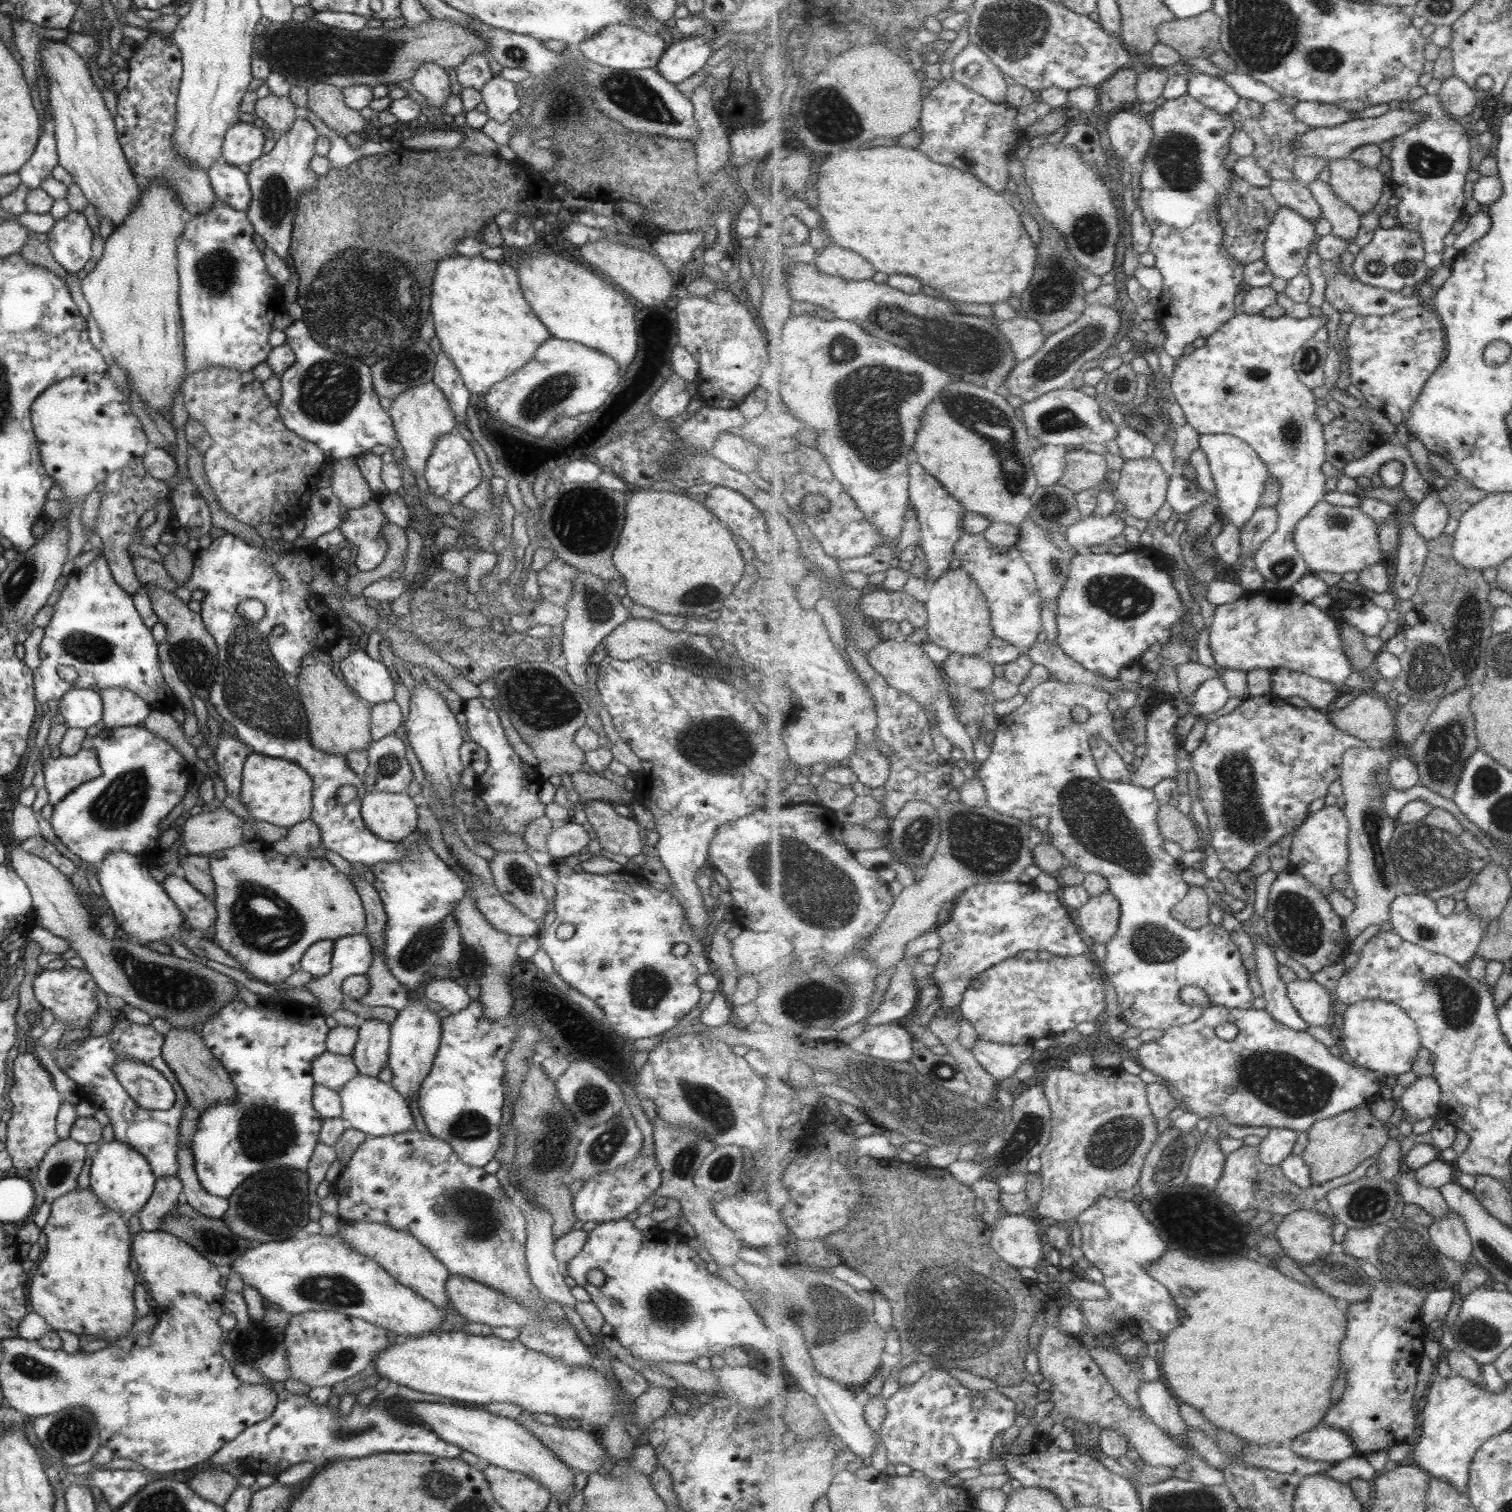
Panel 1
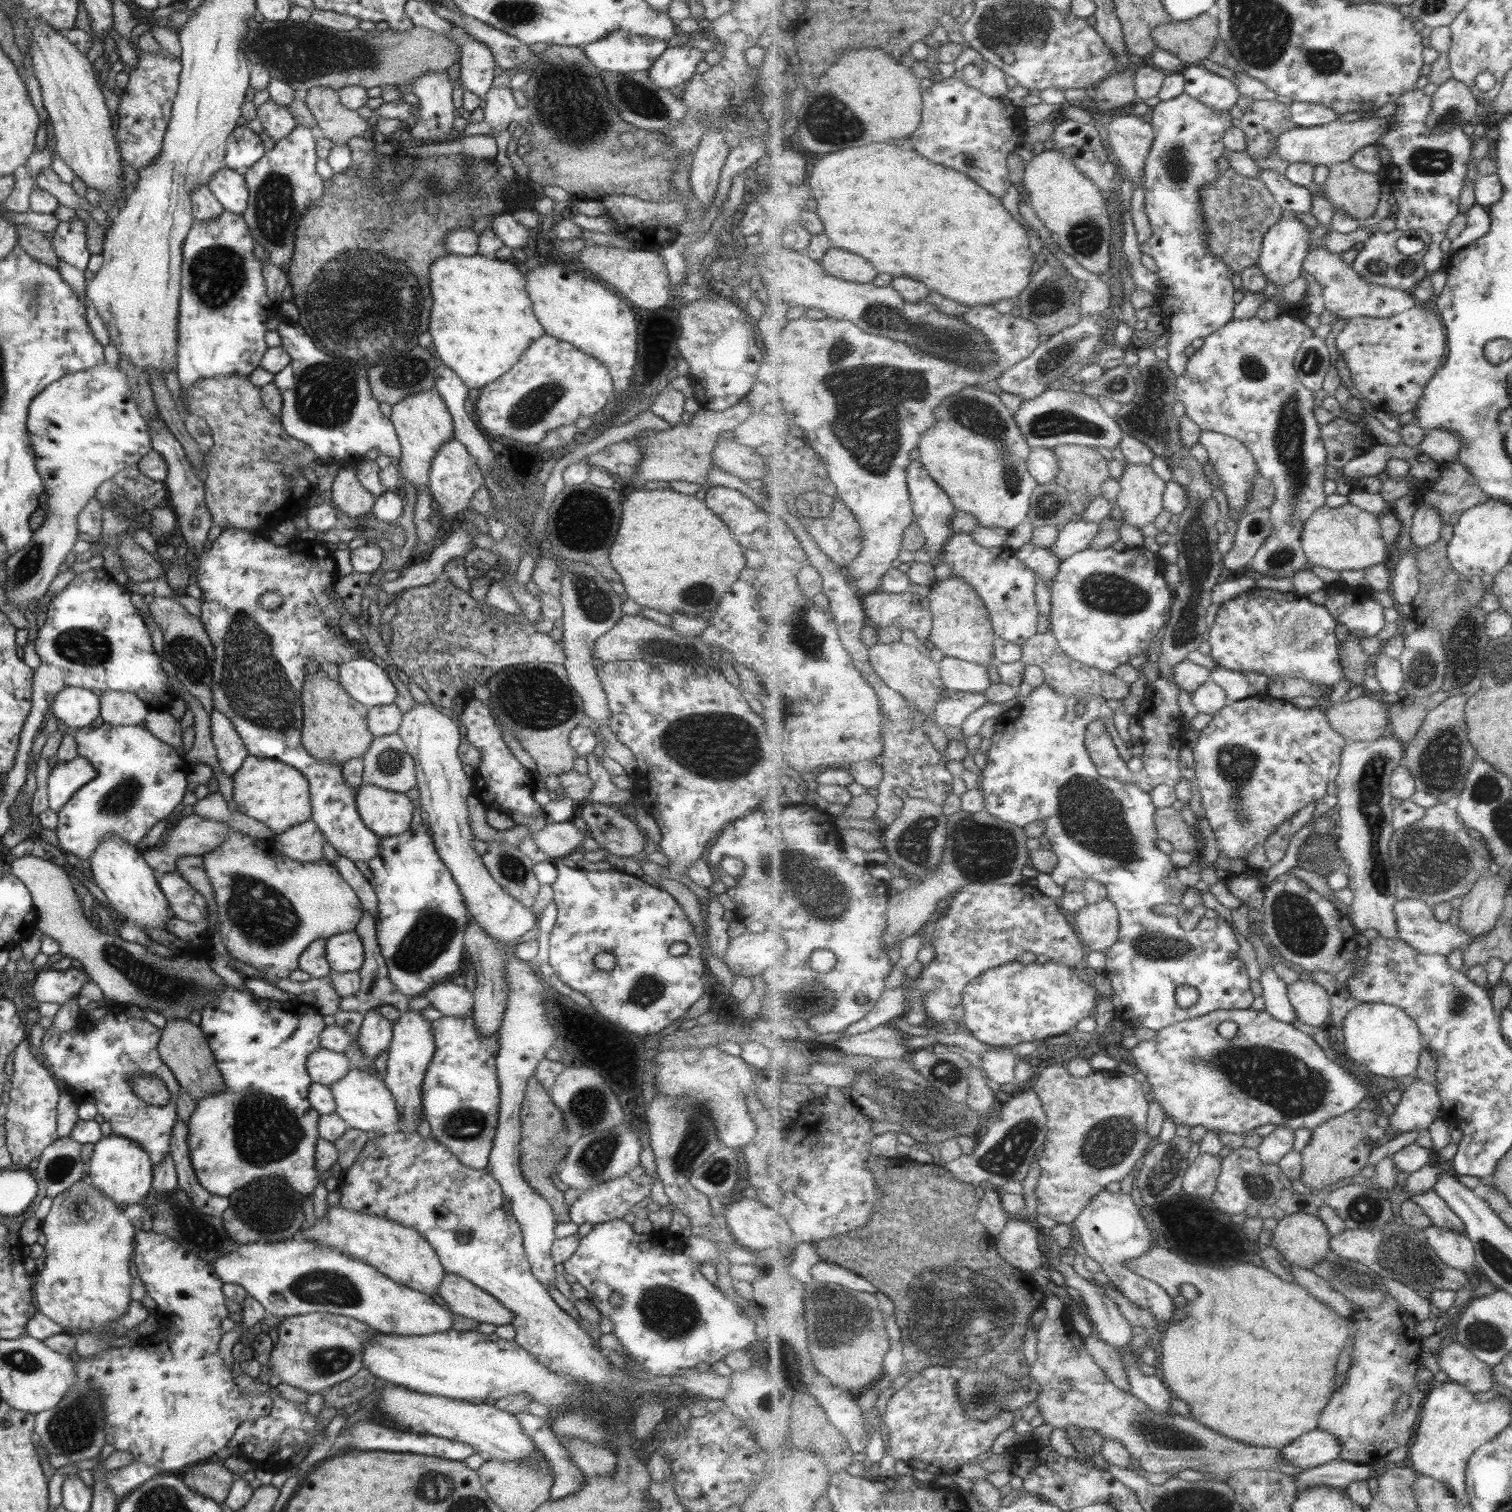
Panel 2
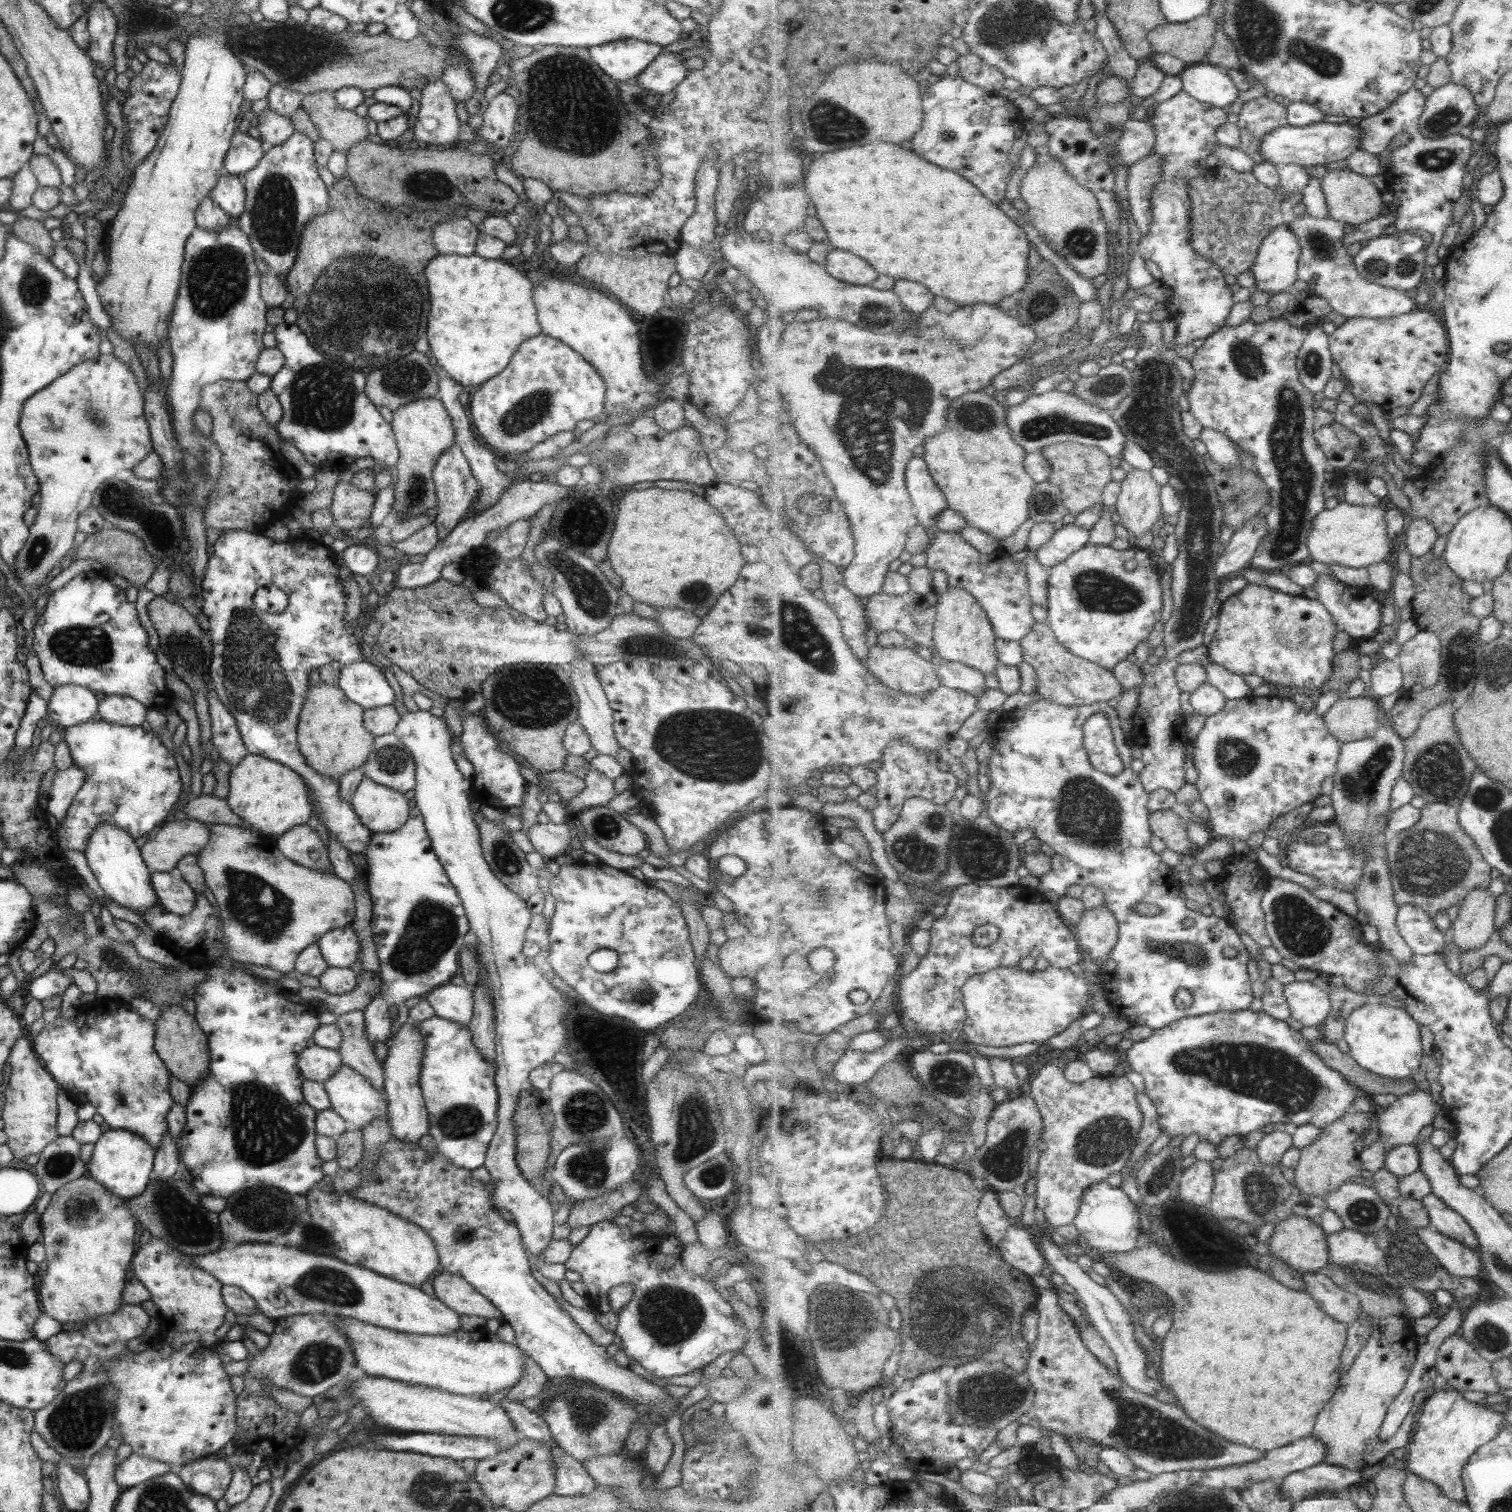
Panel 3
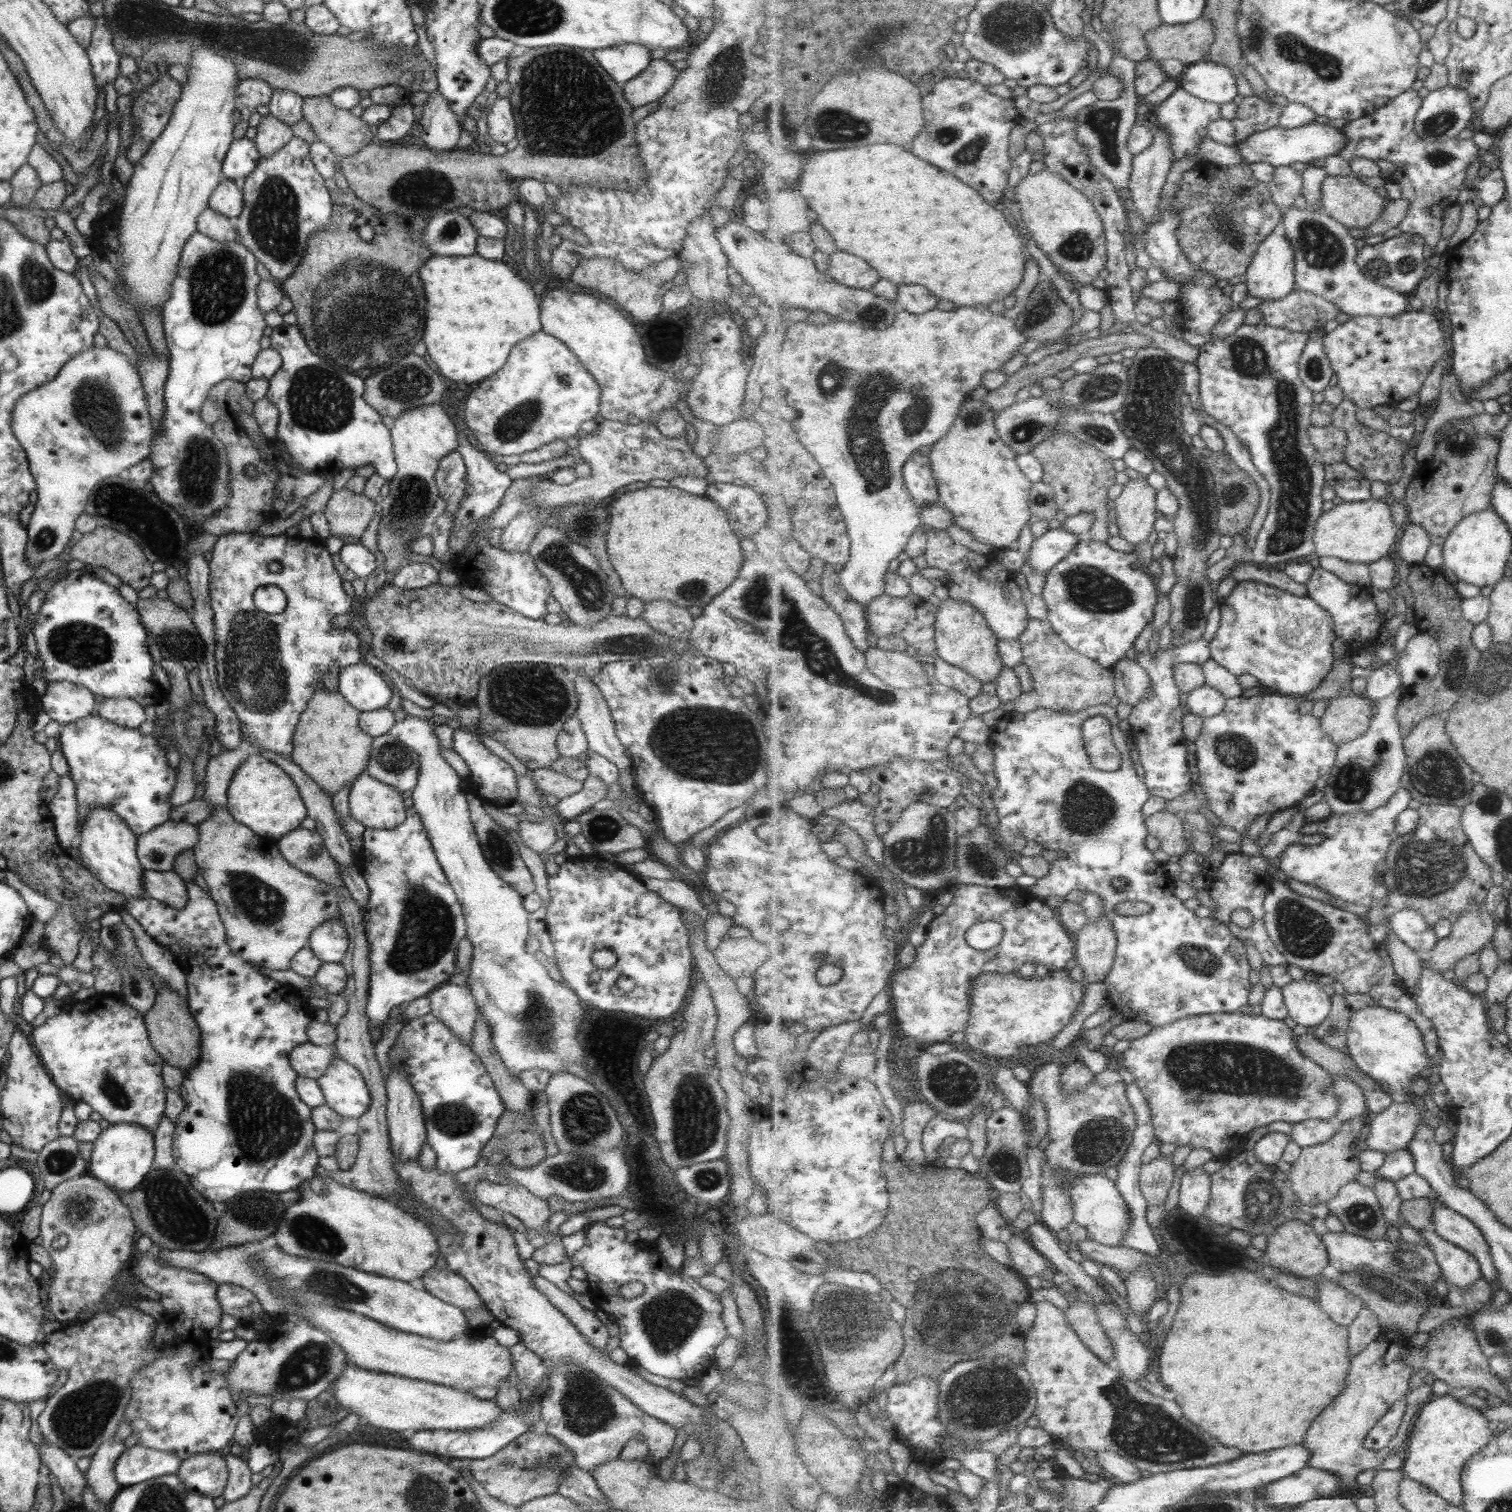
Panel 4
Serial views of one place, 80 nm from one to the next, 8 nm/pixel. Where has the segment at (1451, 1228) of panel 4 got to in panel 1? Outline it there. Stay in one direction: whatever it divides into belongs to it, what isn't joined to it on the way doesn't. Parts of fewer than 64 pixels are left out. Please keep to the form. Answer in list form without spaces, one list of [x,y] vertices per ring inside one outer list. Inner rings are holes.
[[[1410,1168],[1407,1173],[1399,1174],[1396,1180],[1399,1192],[1405,1204],[1418,1204],[1422,1206],[1435,1219],[1447,1216],[1450,1206],[1445,1200],[1440,1188],[1419,1184],[1416,1179],[1416,1169]]]

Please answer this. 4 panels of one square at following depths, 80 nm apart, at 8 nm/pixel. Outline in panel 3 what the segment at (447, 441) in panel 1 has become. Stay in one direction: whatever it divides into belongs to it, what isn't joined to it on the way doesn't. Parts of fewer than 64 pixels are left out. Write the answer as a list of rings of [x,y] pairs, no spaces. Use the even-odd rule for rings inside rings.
[[[455,444],[445,449],[445,452],[438,456],[433,467],[432,479],[436,494],[437,515],[434,519],[435,533],[439,543],[451,533],[452,528],[461,522],[463,515],[467,512],[469,504],[476,497],[479,485],[470,472],[469,465]]]

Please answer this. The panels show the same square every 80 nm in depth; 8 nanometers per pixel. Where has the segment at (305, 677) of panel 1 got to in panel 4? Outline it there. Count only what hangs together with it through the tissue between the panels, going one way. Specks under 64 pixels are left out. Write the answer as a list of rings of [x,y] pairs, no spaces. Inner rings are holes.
[[[317,688],[308,700],[305,710],[300,714],[295,727],[290,759],[329,797],[339,793],[343,789],[343,785],[349,785],[350,782],[354,781],[368,765],[372,737],[357,728],[359,713],[338,691],[333,693],[325,688]]]

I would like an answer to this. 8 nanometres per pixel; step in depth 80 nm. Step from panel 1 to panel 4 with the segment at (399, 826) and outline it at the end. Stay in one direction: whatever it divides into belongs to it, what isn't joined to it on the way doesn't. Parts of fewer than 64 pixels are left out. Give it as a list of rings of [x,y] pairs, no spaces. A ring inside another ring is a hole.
[[[361,773],[349,788],[348,814],[364,828],[392,829],[405,818],[401,794]]]

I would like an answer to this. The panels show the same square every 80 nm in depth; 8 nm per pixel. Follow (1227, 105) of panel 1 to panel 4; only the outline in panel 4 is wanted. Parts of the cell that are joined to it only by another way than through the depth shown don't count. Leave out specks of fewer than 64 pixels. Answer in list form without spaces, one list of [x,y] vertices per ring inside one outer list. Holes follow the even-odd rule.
[[[1209,60],[1189,64],[1183,76],[1181,86],[1203,100],[1216,104],[1232,102],[1237,98],[1237,80],[1235,69]]]

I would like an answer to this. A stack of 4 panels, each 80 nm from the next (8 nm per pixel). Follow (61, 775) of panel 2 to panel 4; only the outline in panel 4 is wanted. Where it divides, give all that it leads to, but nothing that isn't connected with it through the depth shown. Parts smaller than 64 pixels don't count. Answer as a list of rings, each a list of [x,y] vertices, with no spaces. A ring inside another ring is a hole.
[[[66,774],[57,783],[57,792],[47,804],[53,819],[54,835],[62,849],[76,844],[78,836],[78,804],[75,798],[75,785]]]

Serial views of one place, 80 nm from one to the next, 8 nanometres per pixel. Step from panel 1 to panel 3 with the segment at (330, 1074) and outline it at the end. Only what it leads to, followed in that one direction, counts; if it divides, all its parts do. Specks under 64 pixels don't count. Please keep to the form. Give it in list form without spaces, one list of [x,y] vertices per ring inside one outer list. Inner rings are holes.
[[[316,1045],[305,1048],[297,1058],[297,1069],[302,1077],[322,1083],[341,1066],[341,1058],[335,1050]]]

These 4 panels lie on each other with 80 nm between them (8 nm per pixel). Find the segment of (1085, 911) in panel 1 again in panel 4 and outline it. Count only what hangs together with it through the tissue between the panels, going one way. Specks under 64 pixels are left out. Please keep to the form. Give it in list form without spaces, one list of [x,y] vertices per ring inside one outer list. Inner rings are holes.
[[[1102,916],[1088,923],[1075,934],[1076,962],[1083,970],[1083,982],[1104,983],[1116,962],[1118,940],[1112,922]]]

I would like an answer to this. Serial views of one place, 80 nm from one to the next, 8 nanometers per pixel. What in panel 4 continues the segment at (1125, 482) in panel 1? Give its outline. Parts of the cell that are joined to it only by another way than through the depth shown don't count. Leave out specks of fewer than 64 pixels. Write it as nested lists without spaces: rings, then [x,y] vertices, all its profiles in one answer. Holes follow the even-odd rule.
[[[1146,475],[1124,484],[1121,494],[1114,499],[1118,514],[1119,536],[1135,546],[1147,541],[1159,519],[1157,490],[1145,481]]]

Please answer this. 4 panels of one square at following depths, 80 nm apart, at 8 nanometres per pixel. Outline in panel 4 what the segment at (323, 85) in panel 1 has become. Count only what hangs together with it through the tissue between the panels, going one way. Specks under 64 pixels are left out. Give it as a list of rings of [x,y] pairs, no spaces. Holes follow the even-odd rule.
[[[327,95],[305,97],[302,118],[311,127],[317,141],[324,142],[339,158],[355,154],[369,145],[374,137],[361,117],[333,107]]]

